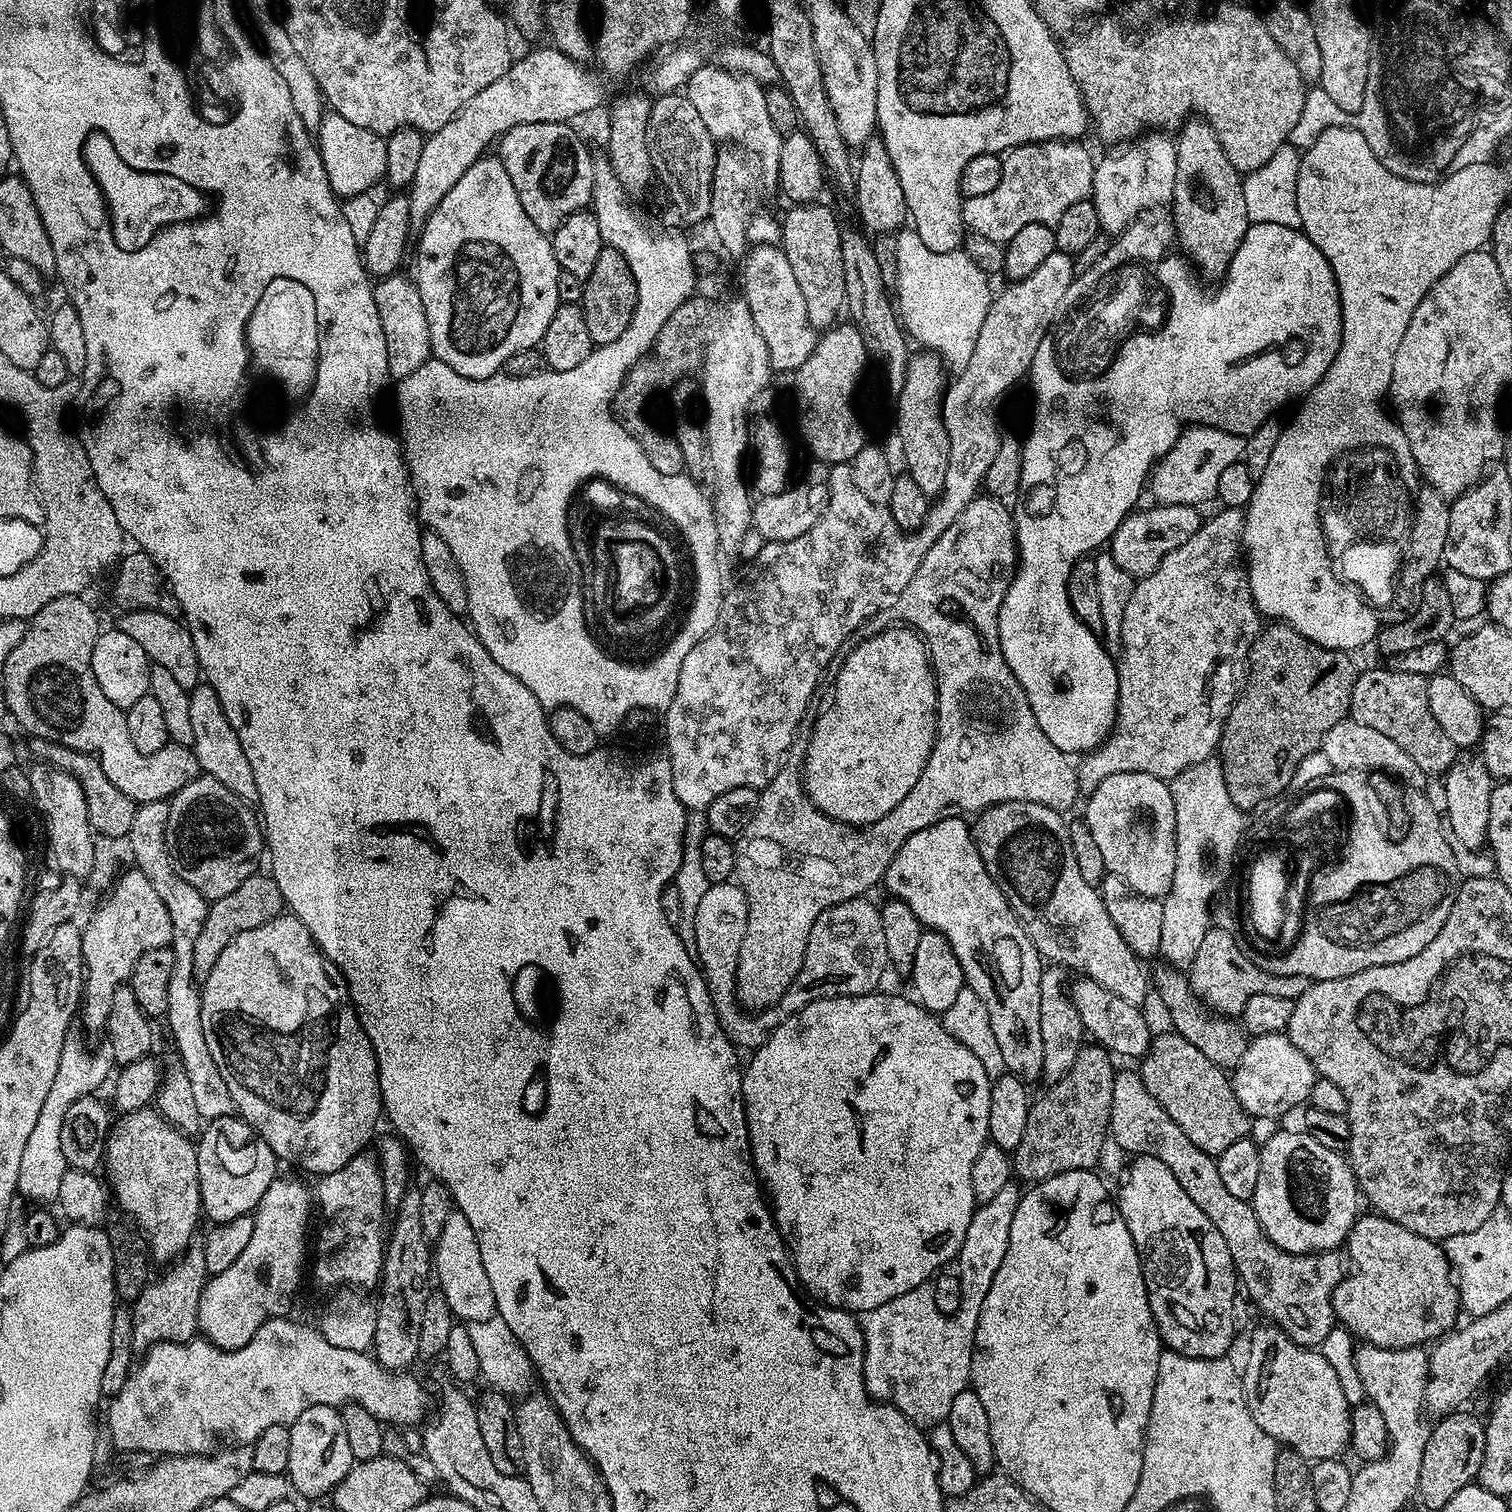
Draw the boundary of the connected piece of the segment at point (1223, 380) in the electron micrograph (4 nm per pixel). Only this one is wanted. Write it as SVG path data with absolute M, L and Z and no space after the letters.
M1249 223L1246 234L1230 262L1228 271L1219 281L1219 284L1221 283L1220 289L1213 296L1207 296L1200 289L1194 288L1193 269L1186 266L1183 255L1175 255L1166 255L1155 269L1157 278L1164 283L1164 288L1168 291L1169 298L1172 299L1172 305L1168 308L1168 321L1165 322L1164 329L1154 333L1148 340L1149 350L1156 352L1156 376L1149 378L1143 391L1152 402L1156 402L1162 408L1160 416L1164 416L1164 414L1172 416L1172 430L1170 432L1183 432L1186 426L1203 426L1226 430L1247 438L1251 436L1254 430L1258 430L1258 426L1262 426L1262 422L1269 420L1275 413L1272 411L1279 404L1286 403L1290 396L1303 397L1317 387L1320 379L1324 377L1326 370L1338 354L1340 349L1340 290L1336 286L1332 267L1330 262L1326 262L1326 258L1318 250L1318 246L1314 246L1314 242L1310 242L1310 238L1305 236L1299 227L1287 228L1270 223Z

